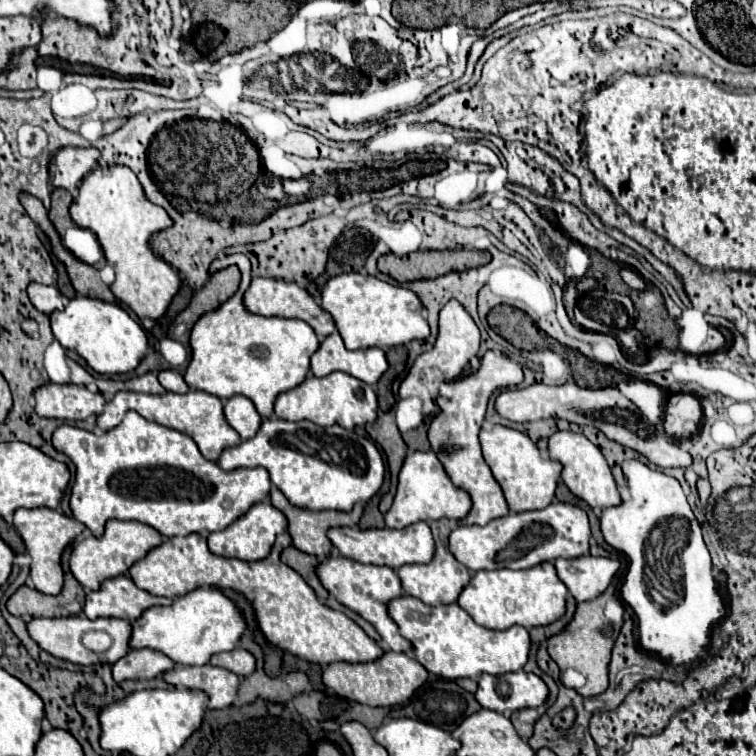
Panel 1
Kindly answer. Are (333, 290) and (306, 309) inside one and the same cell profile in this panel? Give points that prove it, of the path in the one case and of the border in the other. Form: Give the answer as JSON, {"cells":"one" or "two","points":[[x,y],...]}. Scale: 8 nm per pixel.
{"cells":"two","points":[[318,303],[324,311],[327,311],[332,316],[332,319],[334,320],[336,326],[336,330]]}

